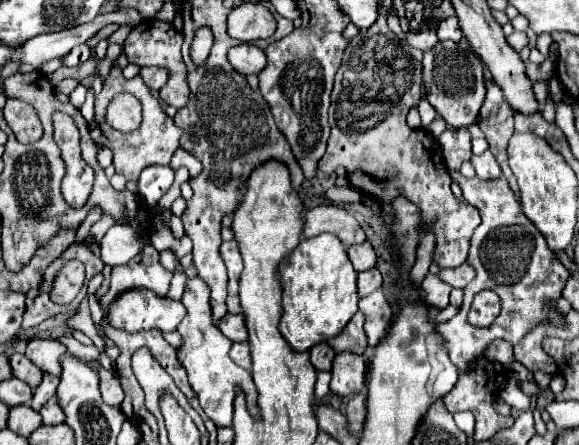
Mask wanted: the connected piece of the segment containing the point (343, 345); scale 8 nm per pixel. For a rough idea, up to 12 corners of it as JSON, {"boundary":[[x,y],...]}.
{"boundary":[[353,315],[347,327],[327,343],[337,351],[365,353],[365,315]]}

